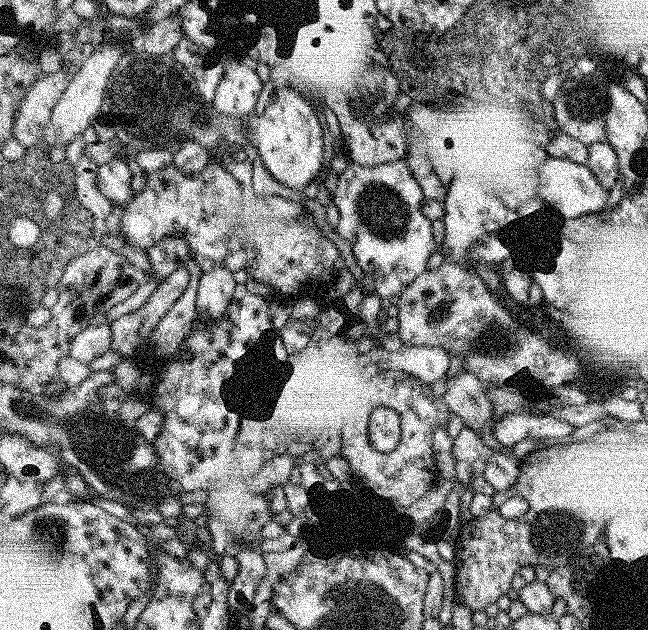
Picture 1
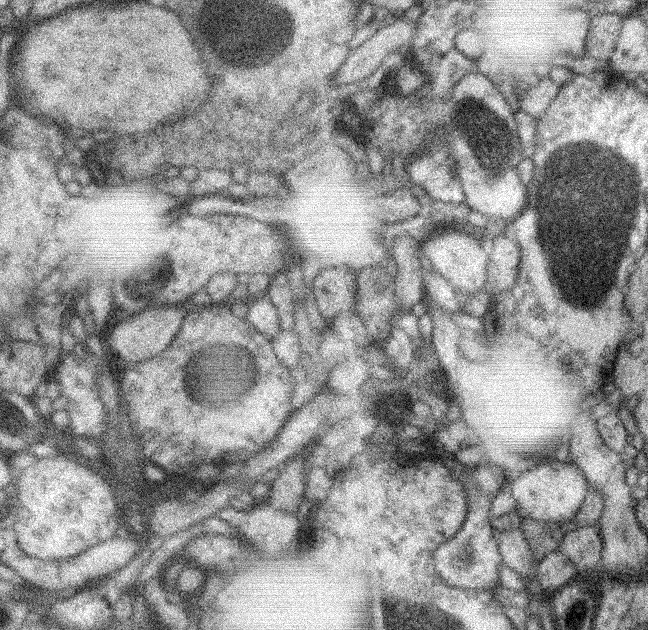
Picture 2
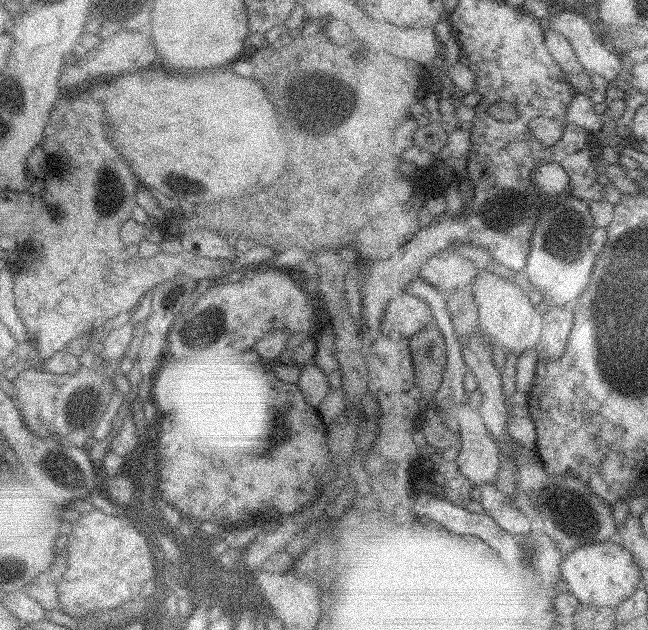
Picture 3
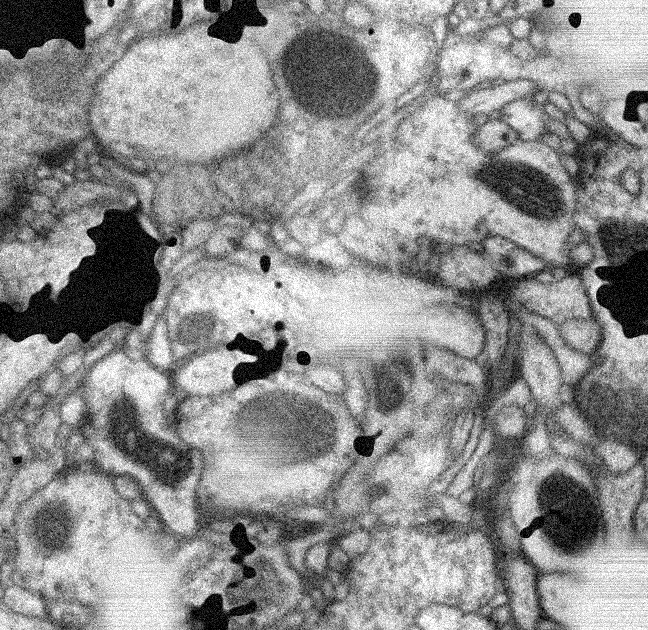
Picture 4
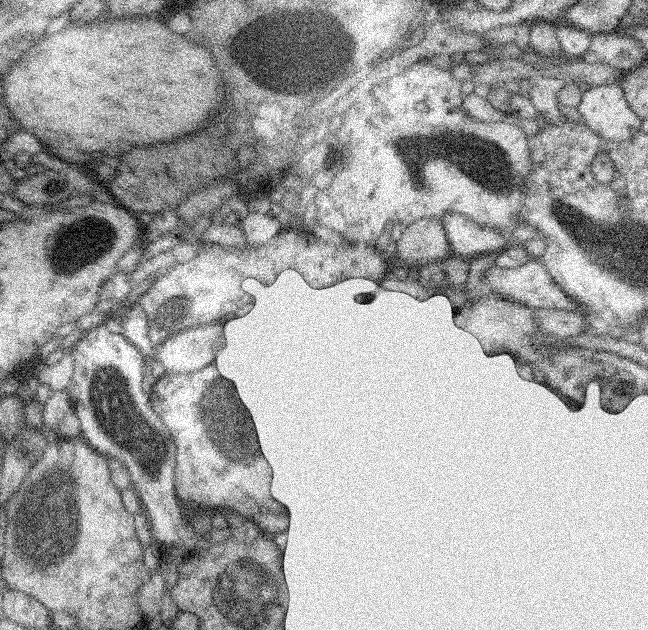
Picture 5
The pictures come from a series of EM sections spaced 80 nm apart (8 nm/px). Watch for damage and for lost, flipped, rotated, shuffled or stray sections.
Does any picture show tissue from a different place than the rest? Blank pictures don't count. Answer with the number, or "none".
1

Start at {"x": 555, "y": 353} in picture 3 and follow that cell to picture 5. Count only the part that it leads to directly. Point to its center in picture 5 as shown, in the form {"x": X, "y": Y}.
{"x": 564, "y": 323}

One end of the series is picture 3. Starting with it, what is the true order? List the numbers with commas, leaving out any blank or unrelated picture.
3, 2, 4, 5

